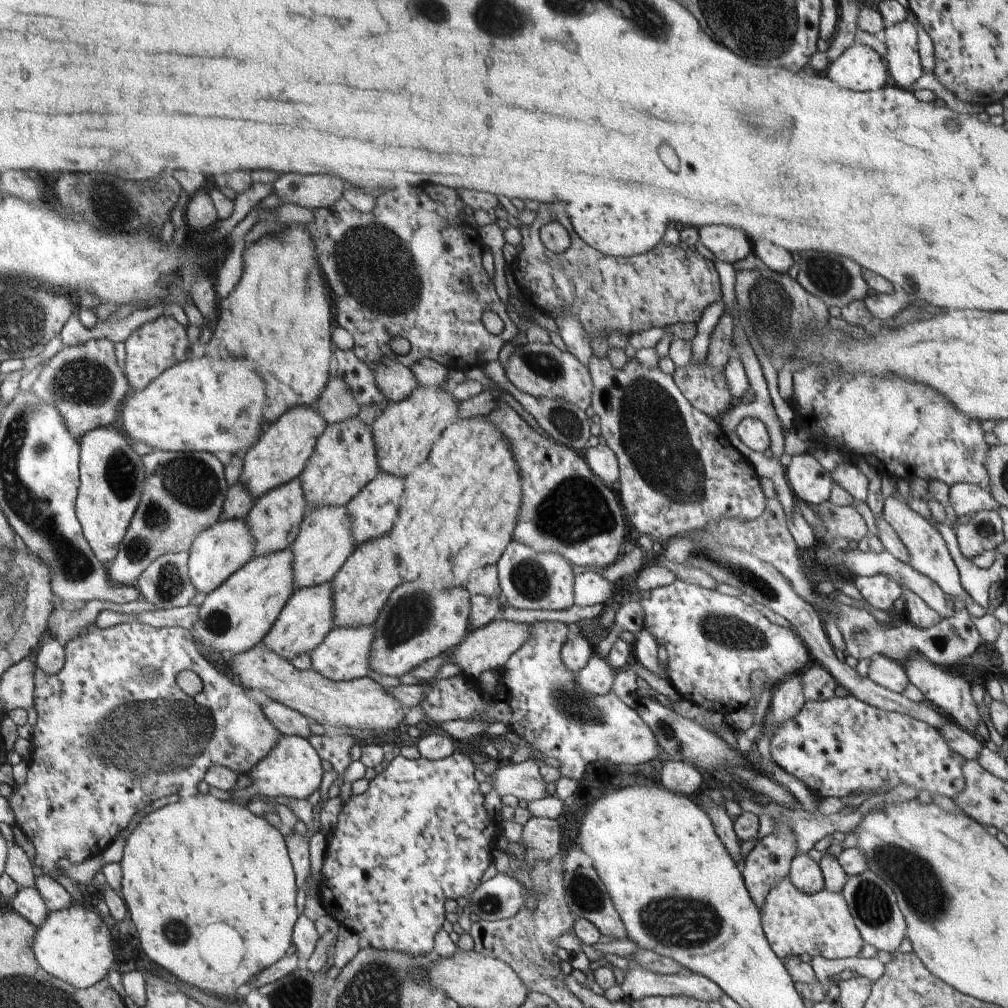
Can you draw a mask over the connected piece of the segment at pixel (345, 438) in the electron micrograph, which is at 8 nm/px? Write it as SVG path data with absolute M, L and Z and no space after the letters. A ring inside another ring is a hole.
M356 416L326 427L300 478L309 508L327 507L347 505L381 471L372 428Z

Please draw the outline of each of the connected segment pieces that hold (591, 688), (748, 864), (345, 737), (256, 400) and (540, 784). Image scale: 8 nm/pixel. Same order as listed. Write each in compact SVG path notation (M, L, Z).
M594 652L586 666L577 672L575 679L590 694L603 695L612 691L612 682L617 673L607 658Z
M776 821L776 823L778 825L778 832L758 840L754 848L752 848L745 858L744 870L742 870L746 888L754 904L759 909L762 908L765 903L767 892L770 892L770 889L783 878L788 877L792 859L796 856L795 836L790 830L790 827L782 821Z
M324 734L307 736L310 744L316 749L322 760L328 760L340 774L340 782L343 782L344 771L352 762L350 759L350 748L356 744L356 738L352 734Z
M192 357L175 364L141 391L131 391L122 406L118 423L133 442L143 442L156 451L202 451L215 454L247 452L258 442L264 432L266 394L264 382L254 370L238 364L236 360L224 358Z
M534 759L523 760L520 764L504 761L488 782L489 790L494 788L500 798L512 794L519 800L526 800L532 807L538 799L546 796L547 784Z

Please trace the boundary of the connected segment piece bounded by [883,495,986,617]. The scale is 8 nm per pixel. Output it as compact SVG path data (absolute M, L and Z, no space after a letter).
M894 495L884 500L883 517L896 531L900 540L906 545L907 551L909 552L909 558L906 562L908 562L915 571L929 576L938 584L947 597L954 600L964 600L970 616L979 617L985 614L986 609L980 606L970 594L964 590L959 570L946 547L944 539L942 539L942 535L940 535L937 529L935 530L935 526L931 521L927 521L919 513L916 513L906 501L902 502L894 497Z

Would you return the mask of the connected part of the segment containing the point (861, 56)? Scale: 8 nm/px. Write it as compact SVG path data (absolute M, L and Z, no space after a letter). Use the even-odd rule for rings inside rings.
M855 42L829 63L827 77L855 91L875 91L888 82L882 59L871 46Z

